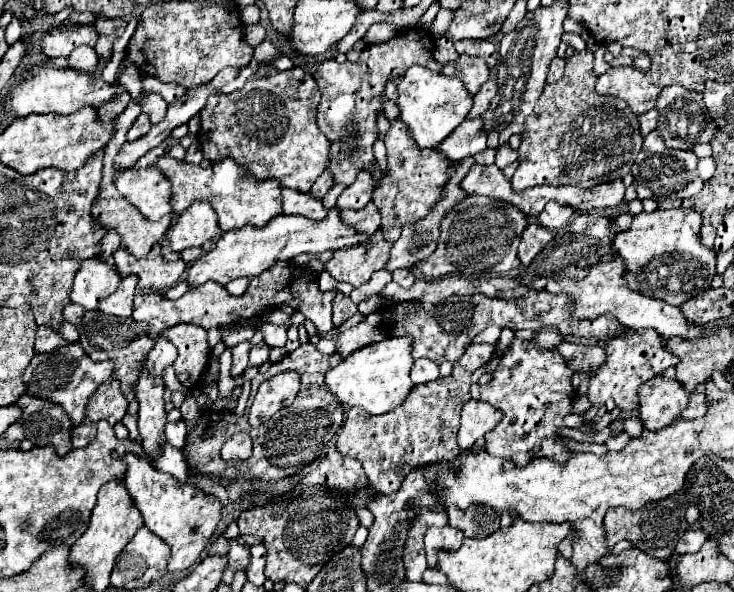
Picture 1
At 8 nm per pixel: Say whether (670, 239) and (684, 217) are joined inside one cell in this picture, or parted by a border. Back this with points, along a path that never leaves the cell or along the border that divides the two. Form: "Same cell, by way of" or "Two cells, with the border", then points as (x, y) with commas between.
Same cell, by way of (672, 226)

